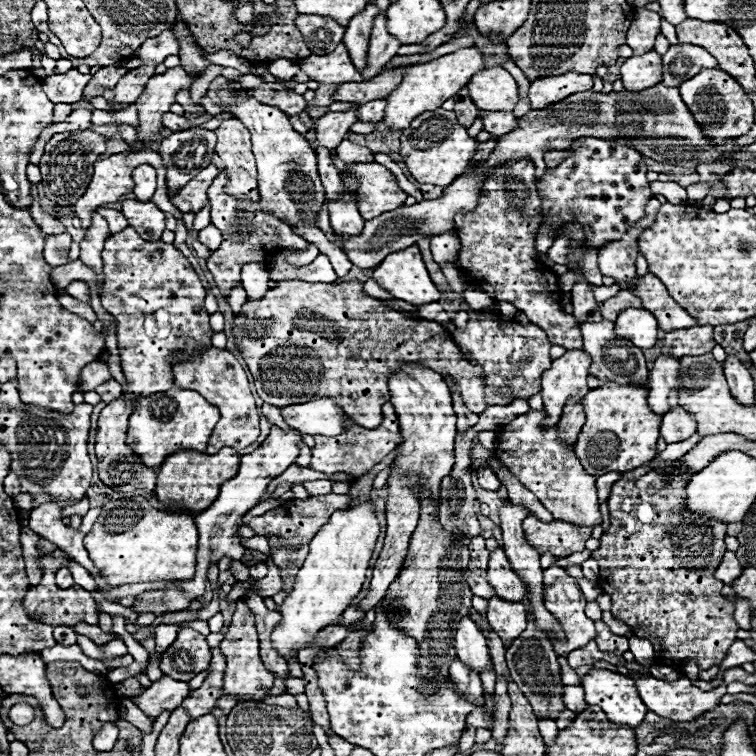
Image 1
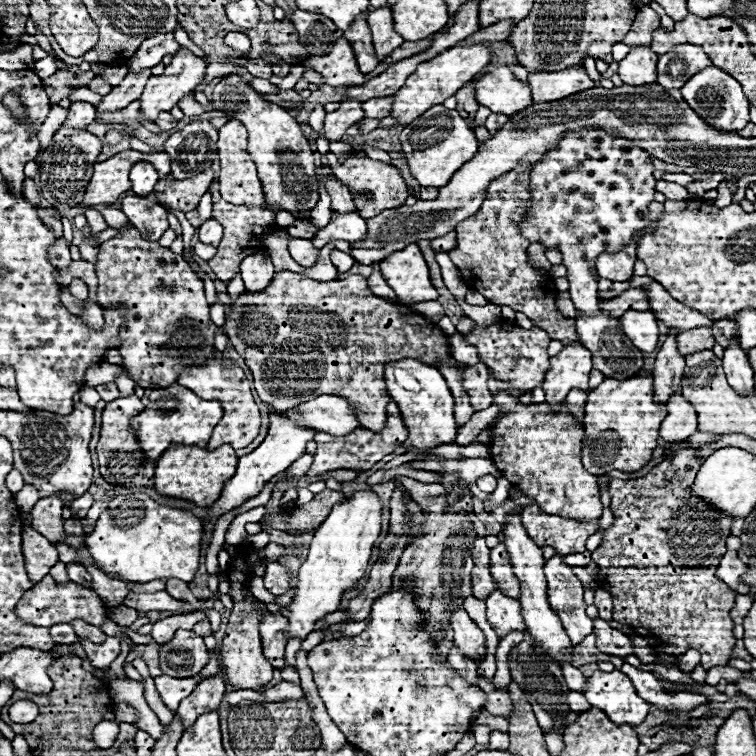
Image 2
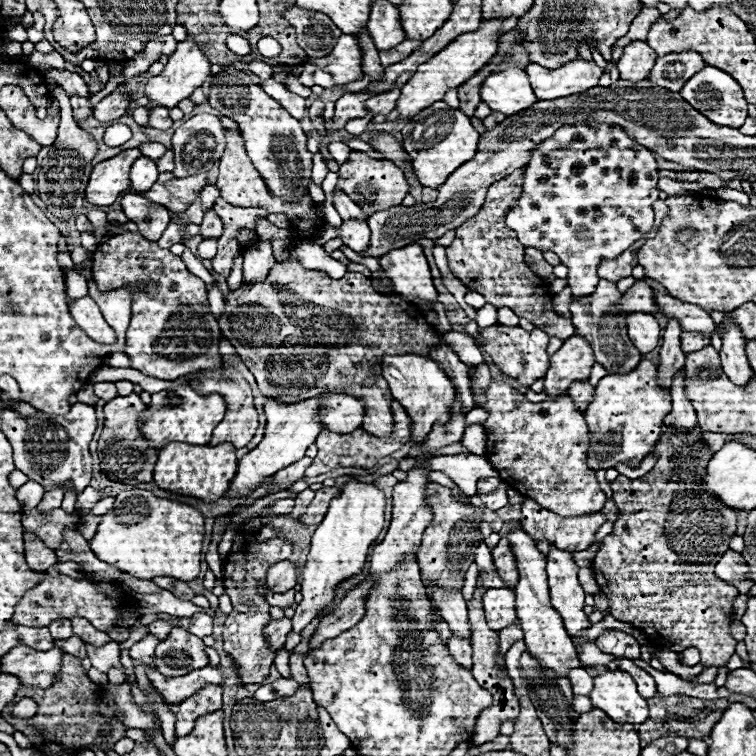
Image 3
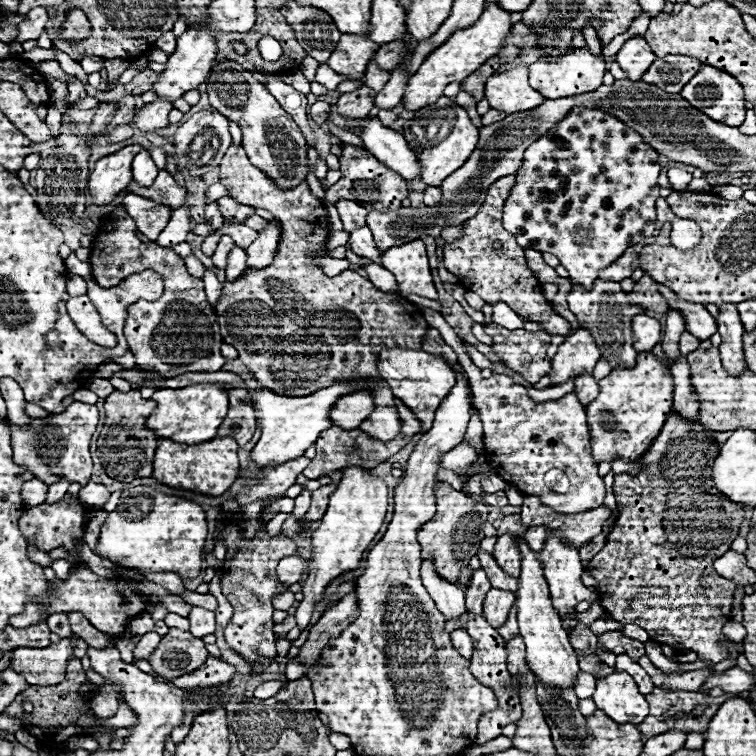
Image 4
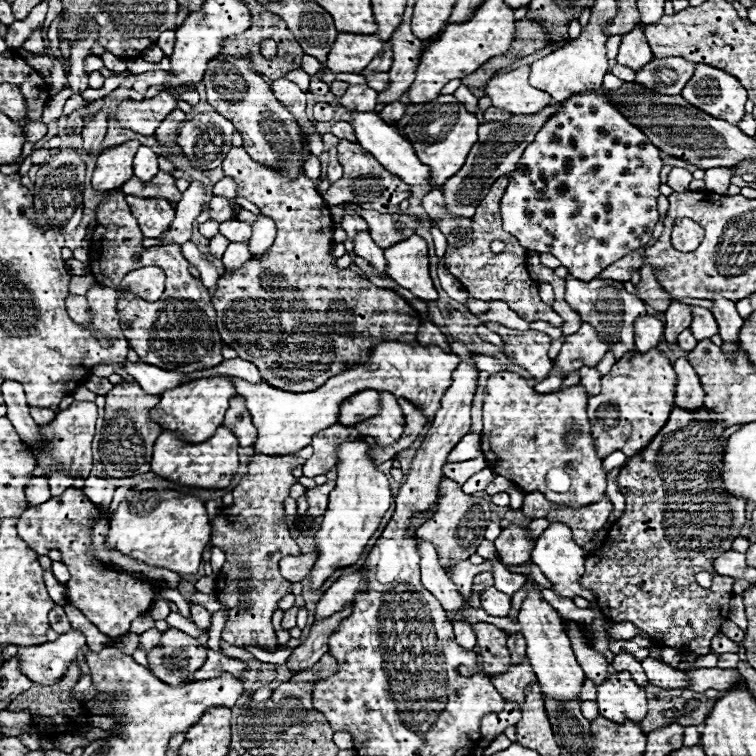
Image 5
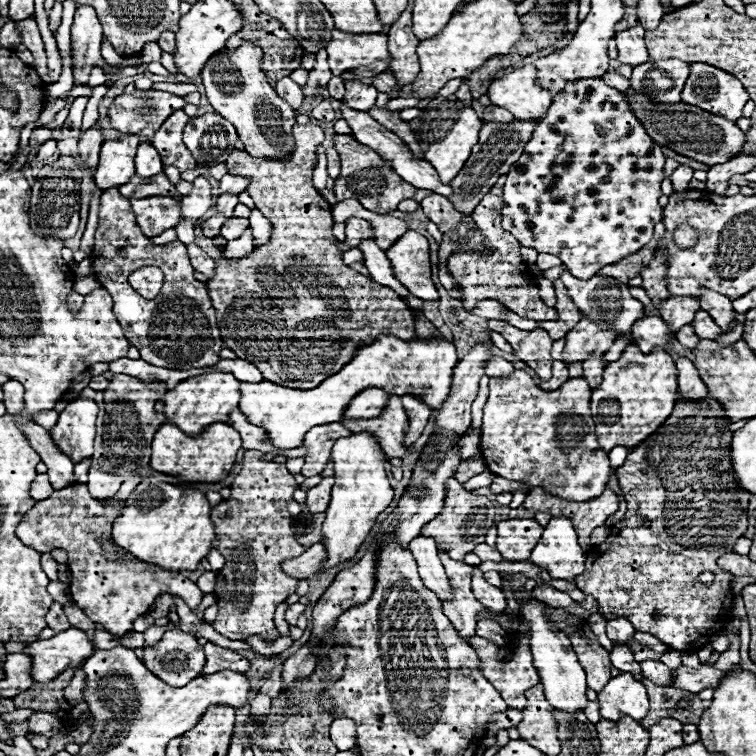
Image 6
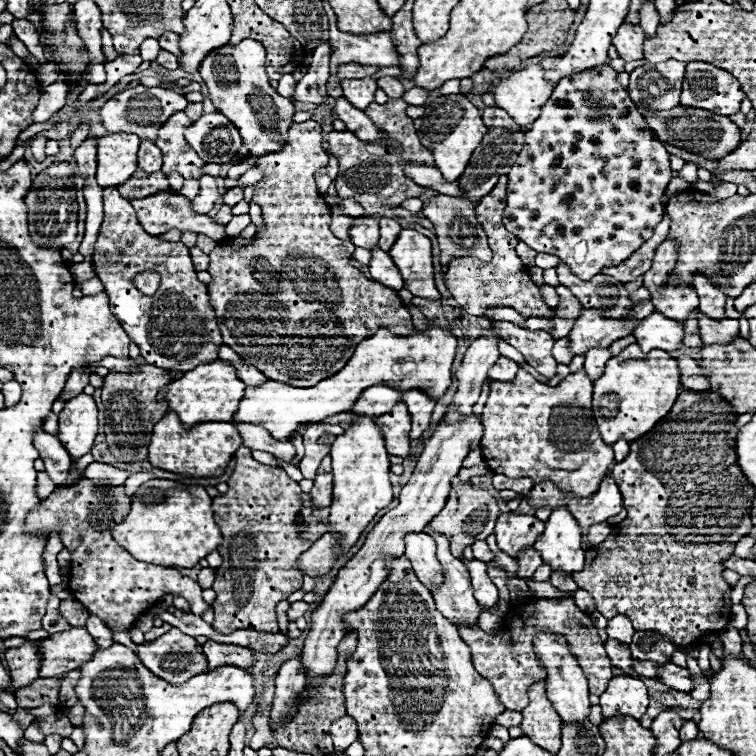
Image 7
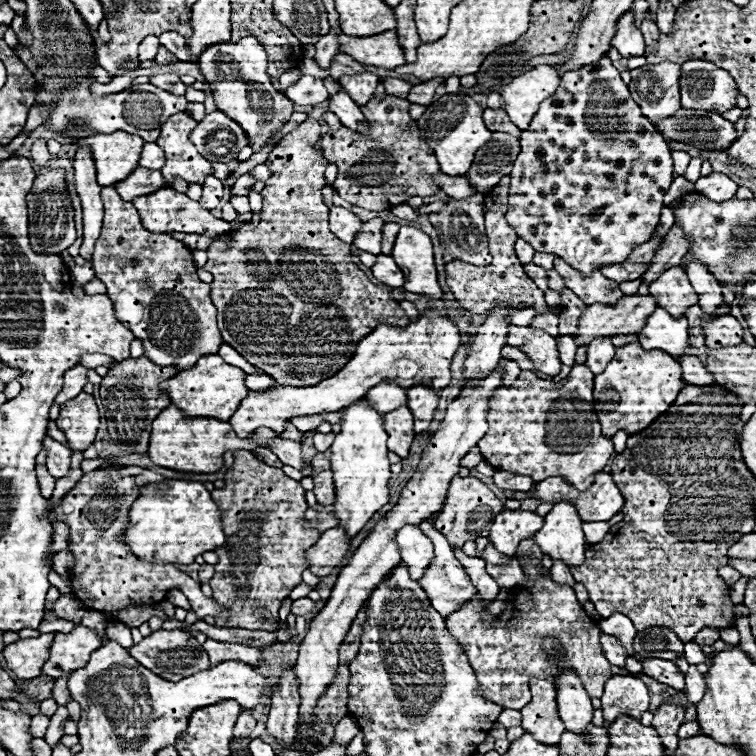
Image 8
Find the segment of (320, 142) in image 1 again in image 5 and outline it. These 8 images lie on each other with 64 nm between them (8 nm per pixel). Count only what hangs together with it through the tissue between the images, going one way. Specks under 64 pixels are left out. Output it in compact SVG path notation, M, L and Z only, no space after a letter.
M350 84L346 94L340 98L340 104L348 112L372 112L376 106L378 92L366 84Z

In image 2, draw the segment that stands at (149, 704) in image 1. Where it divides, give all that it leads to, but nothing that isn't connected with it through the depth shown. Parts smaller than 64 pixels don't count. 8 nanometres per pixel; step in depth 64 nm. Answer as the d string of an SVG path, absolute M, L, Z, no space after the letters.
M200 674L196 676L190 676L190 678L172 678L172 676L156 676L154 682L156 682L156 690L162 698L162 702L170 708L170 710L176 710L180 700L184 700L186 696L190 696L198 684L198 678Z

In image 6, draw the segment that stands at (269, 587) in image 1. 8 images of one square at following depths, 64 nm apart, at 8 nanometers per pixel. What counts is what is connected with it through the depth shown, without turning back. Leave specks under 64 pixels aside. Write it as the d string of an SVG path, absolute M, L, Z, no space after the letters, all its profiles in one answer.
M316 542L314 546L310 546L304 554L300 554L298 558L292 558L292 560L286 560L282 564L282 568L290 574L290 576L296 576L298 580L302 578L312 578L314 574L320 572L322 568L322 562L328 558L326 554L326 546L324 542Z

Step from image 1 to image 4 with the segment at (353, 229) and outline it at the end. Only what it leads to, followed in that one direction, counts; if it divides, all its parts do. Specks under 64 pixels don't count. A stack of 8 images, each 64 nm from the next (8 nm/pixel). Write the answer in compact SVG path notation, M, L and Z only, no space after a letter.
M364 226L364 228L358 228L356 232L350 232L348 244L352 246L352 250L354 250L358 256L370 258L374 264L380 264L382 252L376 248L376 244L374 244L374 240L372 240L372 234L370 234L370 230L368 230L366 226Z

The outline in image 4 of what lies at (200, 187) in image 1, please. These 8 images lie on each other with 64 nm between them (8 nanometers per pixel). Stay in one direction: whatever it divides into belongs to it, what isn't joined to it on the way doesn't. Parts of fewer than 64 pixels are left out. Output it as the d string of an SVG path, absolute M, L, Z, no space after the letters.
M160 170L158 176L156 176L156 180L154 180L154 184L148 186L148 188L144 188L138 182L132 180L128 184L126 192L138 194L138 196L144 196L144 198L150 198L150 200L156 200L158 204L166 204L166 206L170 206L174 210L180 208L186 202L186 196L188 196L188 190L182 188L182 186L178 186L174 182L172 174L166 172L166 170Z

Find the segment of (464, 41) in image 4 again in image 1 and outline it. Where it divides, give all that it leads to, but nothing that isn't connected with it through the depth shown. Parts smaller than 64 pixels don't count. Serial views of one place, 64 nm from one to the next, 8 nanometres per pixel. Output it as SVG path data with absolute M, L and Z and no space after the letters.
M476 46L472 48L460 48L456 52L444 54L436 60L424 62L424 64L414 64L408 68L400 88L396 88L396 92L392 92L392 96L388 96L388 108L386 108L386 116L384 122L388 124L390 130L404 130L410 126L410 122L430 110L440 108L448 98L456 96L456 92L460 92L468 80L480 72L484 68L484 56L480 54L480 50Z

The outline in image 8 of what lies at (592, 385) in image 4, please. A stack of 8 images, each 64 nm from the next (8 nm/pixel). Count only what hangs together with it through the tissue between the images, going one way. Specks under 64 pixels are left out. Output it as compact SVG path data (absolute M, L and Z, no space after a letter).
M596 338L588 344L588 368L592 368L592 372L602 372L608 364L608 360L612 360L614 356L614 346L612 346L612 338Z

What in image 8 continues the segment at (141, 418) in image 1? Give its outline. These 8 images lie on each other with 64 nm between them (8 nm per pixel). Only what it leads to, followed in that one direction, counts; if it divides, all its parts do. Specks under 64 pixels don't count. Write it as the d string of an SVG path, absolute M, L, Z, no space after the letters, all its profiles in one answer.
M206 354L202 356L192 368L178 370L176 376L162 382L164 392L170 394L170 400L182 408L186 416L208 416L208 418L220 418L230 420L232 412L240 406L240 400L248 396L248 388L244 384L246 372L240 368L234 368L226 364L218 354Z

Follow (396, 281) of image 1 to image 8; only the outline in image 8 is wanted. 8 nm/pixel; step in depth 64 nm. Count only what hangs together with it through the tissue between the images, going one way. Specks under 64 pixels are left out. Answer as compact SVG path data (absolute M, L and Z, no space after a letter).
M402 226L392 250L392 258L400 268L408 270L404 288L414 294L442 298L438 284L432 238L414 226Z

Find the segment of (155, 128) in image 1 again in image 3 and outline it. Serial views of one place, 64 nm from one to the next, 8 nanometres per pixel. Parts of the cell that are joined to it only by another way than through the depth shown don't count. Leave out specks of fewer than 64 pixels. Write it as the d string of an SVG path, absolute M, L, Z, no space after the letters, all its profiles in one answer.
M188 36L184 42L178 44L176 52L170 54L170 60L164 66L162 74L152 76L148 80L148 84L146 84L146 96L150 98L150 104L146 108L152 108L154 102L160 104L160 106L166 106L166 108L174 108L180 100L188 98L196 88L200 88L208 76L210 76L208 56L204 54L204 48L200 44L196 44L192 36Z

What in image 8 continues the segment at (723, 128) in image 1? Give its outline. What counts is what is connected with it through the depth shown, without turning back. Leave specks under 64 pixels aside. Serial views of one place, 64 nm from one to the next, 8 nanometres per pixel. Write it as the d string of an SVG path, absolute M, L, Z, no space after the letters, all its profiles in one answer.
M688 60L680 68L682 108L726 112L736 106L736 82L708 60Z

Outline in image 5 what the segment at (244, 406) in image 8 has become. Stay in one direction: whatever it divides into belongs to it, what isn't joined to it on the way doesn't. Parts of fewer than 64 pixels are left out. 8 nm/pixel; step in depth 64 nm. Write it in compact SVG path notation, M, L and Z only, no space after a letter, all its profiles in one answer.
M384 340L368 354L368 362L356 364L340 372L338 376L328 378L326 384L322 384L312 392L286 392L266 382L250 384L234 376L232 380L236 384L238 394L244 396L244 404L252 416L252 424L256 424L260 432L260 440L256 440L254 450L258 454L272 456L272 454L292 454L308 446L310 438L314 436L314 432L318 432L318 428L328 428L338 422L338 412L346 398L368 388L392 392L398 398L404 396L406 400L412 400L412 404L420 404L428 420L432 420L432 416L440 408L444 392L452 384L452 372L458 362L460 358L452 350L446 352L432 344L410 346L398 340Z

